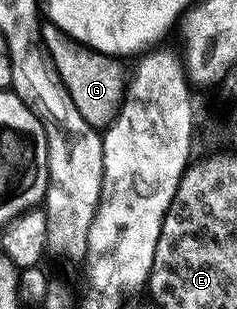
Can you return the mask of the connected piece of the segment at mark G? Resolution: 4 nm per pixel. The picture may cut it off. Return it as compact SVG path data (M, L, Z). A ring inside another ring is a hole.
M48 20L40 23L39 35L55 74L73 98L81 116L95 129L106 129L117 115L124 94L125 72L123 74L120 66L122 63L70 40L65 32Z

